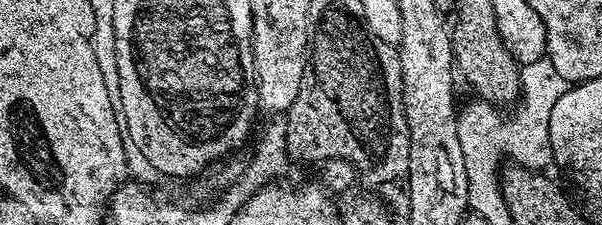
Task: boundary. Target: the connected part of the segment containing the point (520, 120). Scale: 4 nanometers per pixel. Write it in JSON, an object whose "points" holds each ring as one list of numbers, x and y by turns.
{"points":[[547,56,537,59,533,63,522,65,521,68,521,96,518,104,508,115,509,121,513,124,513,152,501,152,501,160,508,160,518,167,528,168,530,171,545,170,545,167,554,165,553,151,549,146,550,118,552,107,565,89,564,81,554,70,554,64]]}

